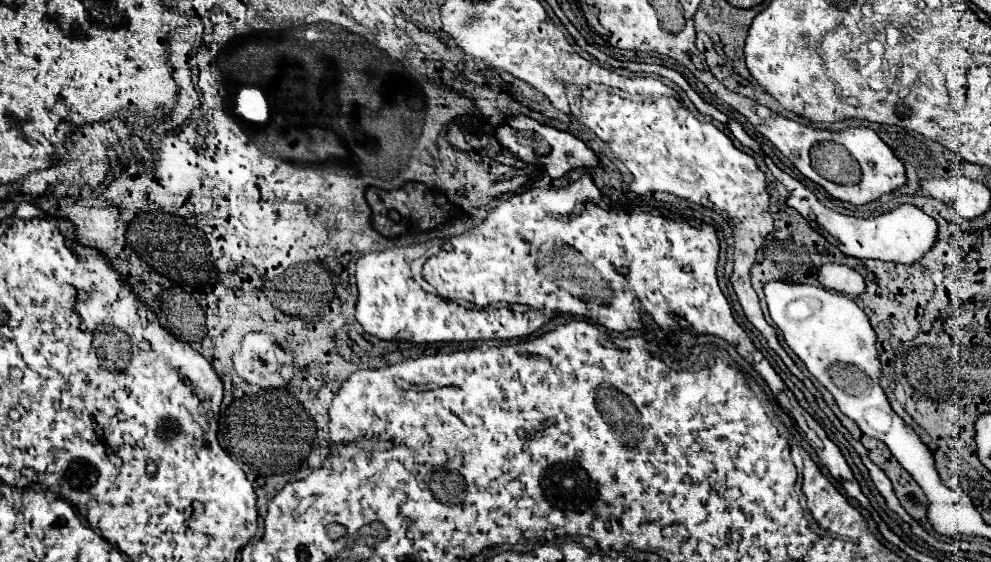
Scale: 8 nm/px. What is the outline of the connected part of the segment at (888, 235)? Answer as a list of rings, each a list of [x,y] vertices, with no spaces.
[[[766,156],[764,161],[768,170],[774,174],[774,178],[780,184],[786,186],[786,190],[788,190],[786,204],[790,208],[798,210],[808,220],[810,226],[820,230],[830,244],[838,246],[848,256],[912,264],[912,262],[920,260],[922,254],[928,252],[932,248],[934,240],[936,240],[936,232],[938,232],[936,222],[928,214],[924,214],[920,208],[916,208],[912,204],[900,204],[900,206],[896,206],[896,208],[892,208],[892,210],[888,210],[888,212],[884,212],[880,216],[872,216],[872,218],[844,216],[844,214],[838,214],[838,212],[826,208],[802,182],[798,182],[792,176],[788,176],[778,166],[774,166],[771,158]]]

